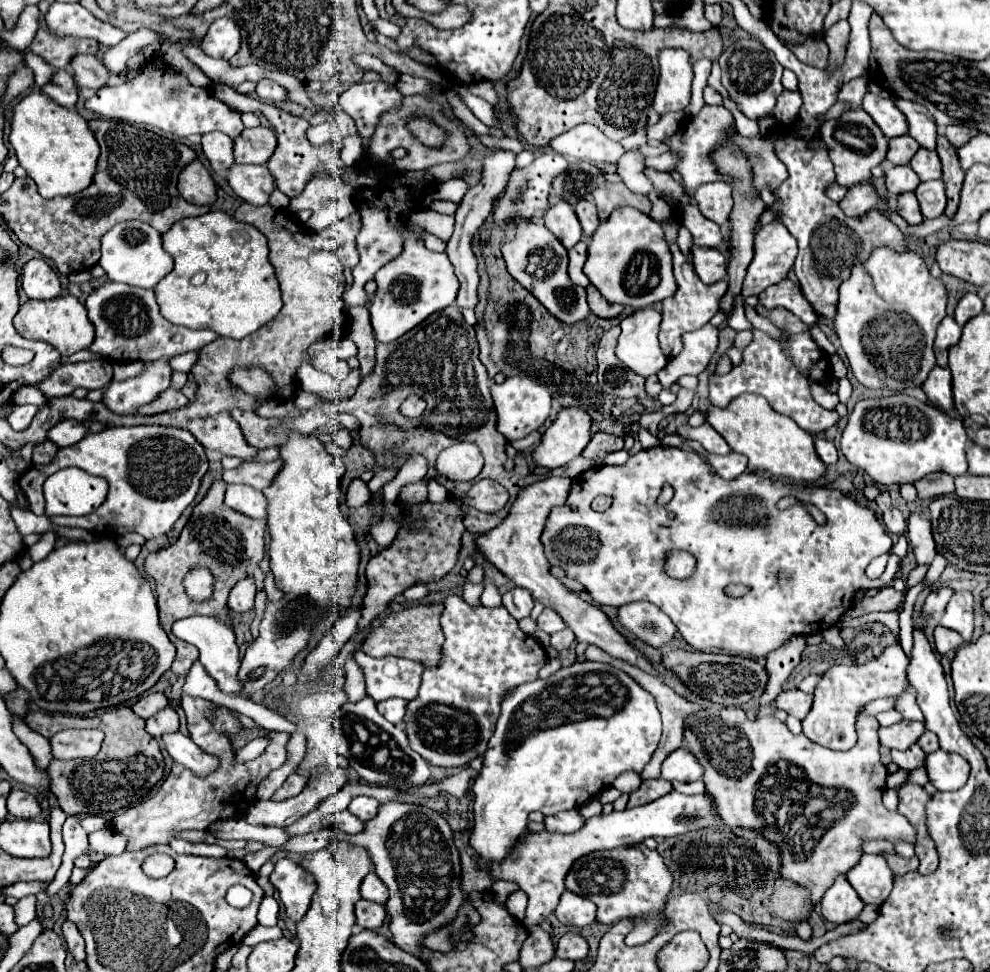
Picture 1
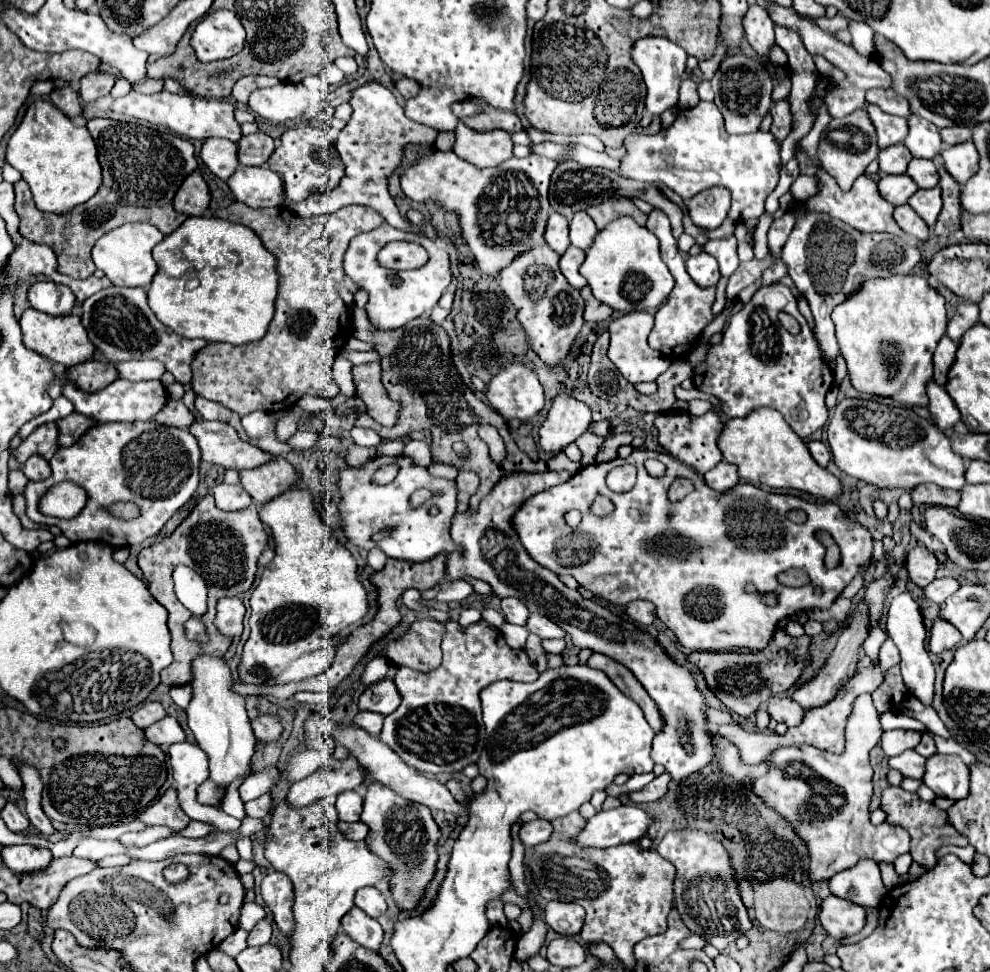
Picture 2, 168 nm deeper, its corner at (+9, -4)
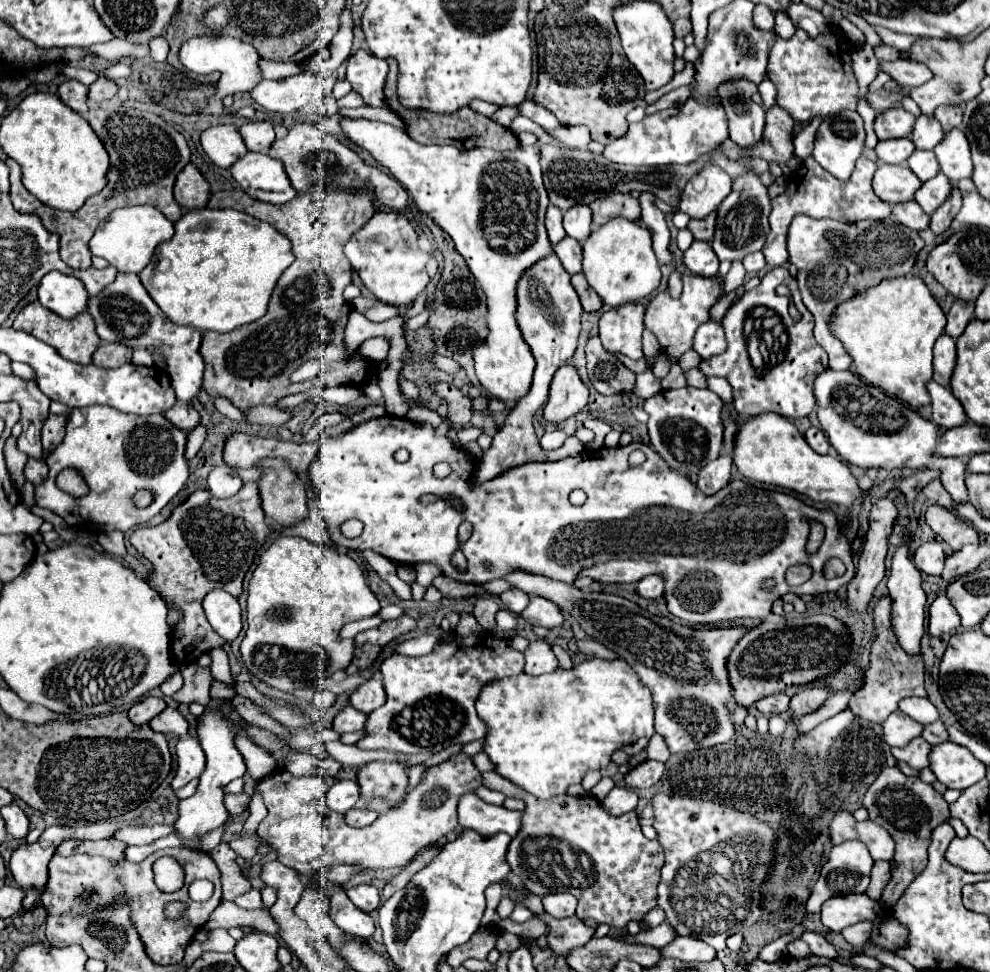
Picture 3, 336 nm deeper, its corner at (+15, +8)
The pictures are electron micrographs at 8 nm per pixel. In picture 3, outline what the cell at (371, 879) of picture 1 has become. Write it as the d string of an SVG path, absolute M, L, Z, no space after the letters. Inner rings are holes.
M360 884L360 886L354 886L354 888L346 890L346 894L354 902L354 906L360 908L362 912L366 912L366 914L374 912L380 906L380 892L374 886Z

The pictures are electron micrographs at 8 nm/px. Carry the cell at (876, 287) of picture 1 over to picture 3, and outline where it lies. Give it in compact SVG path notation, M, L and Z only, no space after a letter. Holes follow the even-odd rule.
M902 276L882 280L878 286L840 304L832 314L830 326L852 356L854 372L864 382L902 400L912 410L928 406L932 400L932 422L942 428L956 428L968 422L952 390L932 380L932 346L944 334L946 314L920 278Z

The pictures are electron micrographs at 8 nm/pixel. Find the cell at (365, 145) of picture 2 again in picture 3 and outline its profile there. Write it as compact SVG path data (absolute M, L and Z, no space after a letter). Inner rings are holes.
M356 52L348 58L346 80L366 100L368 106L386 106L384 80L388 74L386 60L372 56L370 52Z

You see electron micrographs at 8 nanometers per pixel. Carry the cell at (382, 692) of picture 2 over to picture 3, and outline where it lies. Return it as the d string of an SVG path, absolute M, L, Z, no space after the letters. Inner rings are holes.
M370 678L360 688L356 688L348 700L350 700L352 708L358 708L360 712L370 714L372 710L376 710L384 704L384 686L380 680Z

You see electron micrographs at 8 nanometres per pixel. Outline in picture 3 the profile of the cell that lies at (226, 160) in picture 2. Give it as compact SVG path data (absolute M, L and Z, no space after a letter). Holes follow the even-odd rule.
M232 124L212 126L204 130L200 142L208 158L220 168L230 168L238 158L248 152L238 128Z

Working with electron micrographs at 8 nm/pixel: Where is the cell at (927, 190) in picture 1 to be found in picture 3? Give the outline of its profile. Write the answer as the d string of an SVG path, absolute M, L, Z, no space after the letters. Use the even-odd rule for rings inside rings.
M938 172L932 180L924 182L922 188L916 192L914 200L924 208L926 214L932 214L936 208L940 208L944 204L944 200L950 196L952 192L952 182Z

